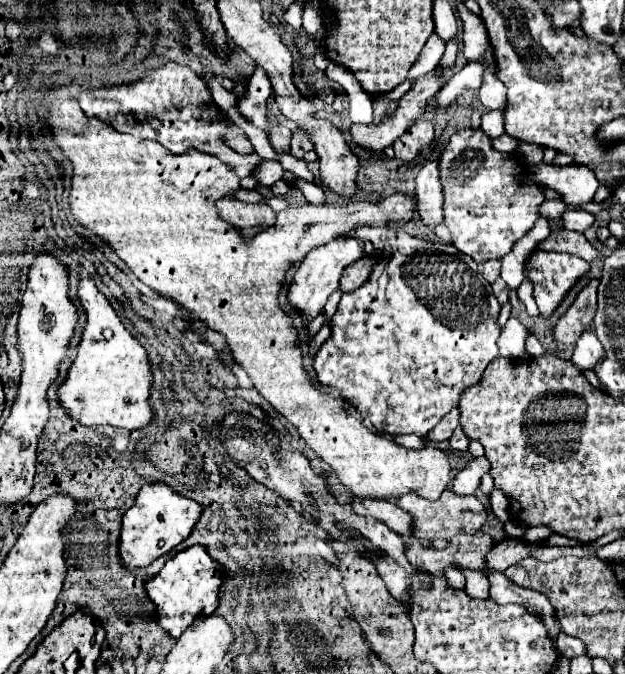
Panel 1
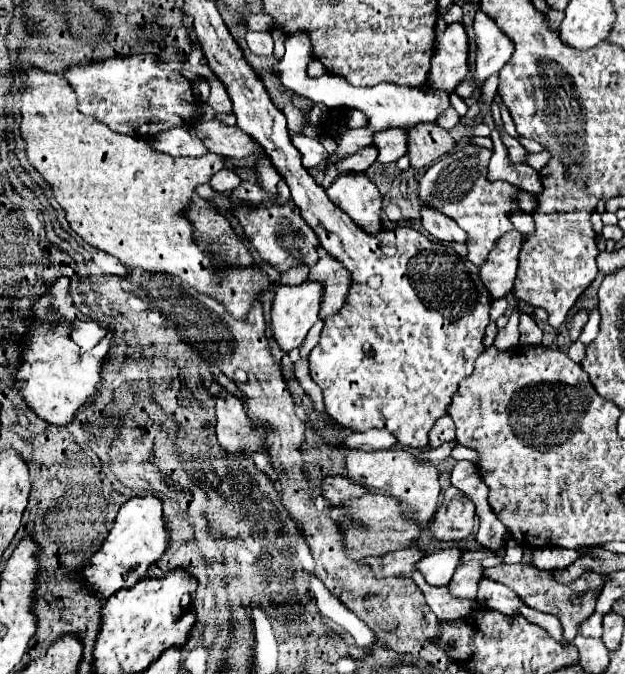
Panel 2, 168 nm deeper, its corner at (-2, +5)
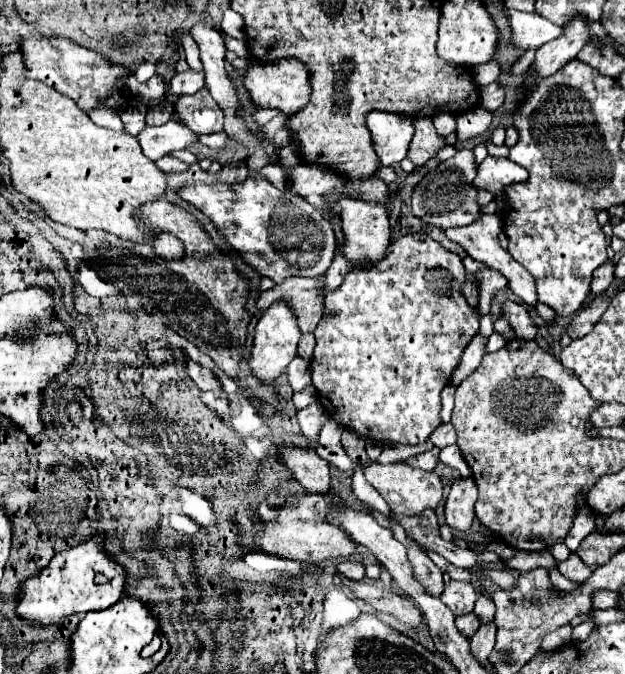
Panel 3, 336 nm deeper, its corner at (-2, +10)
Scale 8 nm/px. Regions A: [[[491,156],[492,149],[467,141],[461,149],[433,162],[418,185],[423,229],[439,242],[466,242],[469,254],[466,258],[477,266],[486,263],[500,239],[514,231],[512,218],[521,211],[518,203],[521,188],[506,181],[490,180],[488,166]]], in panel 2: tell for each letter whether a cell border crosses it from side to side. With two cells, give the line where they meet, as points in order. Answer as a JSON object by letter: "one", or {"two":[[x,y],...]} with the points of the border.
{"A":{"two":[[422,204],[428,203],[449,216],[463,231],[466,241]]}}

